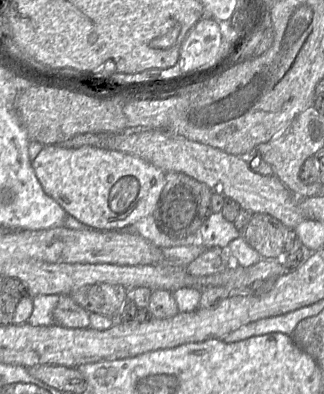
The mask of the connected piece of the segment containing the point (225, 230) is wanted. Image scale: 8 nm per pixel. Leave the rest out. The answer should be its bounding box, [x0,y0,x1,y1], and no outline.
[197,212,241,249]

